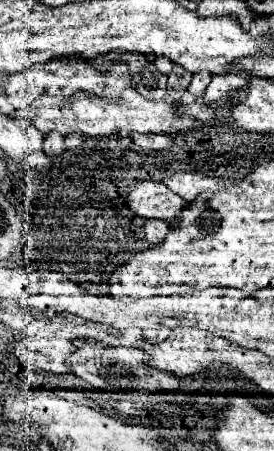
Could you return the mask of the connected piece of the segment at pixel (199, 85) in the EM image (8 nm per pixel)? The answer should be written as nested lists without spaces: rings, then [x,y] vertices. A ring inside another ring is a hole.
[[[198,72],[198,74],[194,74],[194,76],[192,76],[192,82],[190,82],[190,86],[188,86],[188,92],[190,92],[194,98],[200,98],[200,96],[204,94],[206,86],[210,84],[210,78],[212,78],[212,74],[208,74],[208,72]]]

